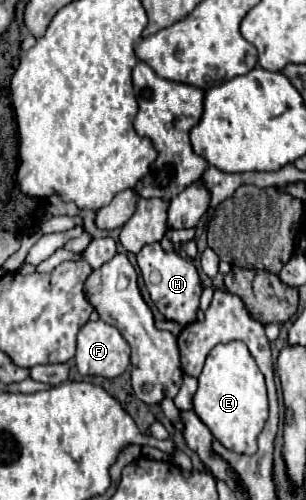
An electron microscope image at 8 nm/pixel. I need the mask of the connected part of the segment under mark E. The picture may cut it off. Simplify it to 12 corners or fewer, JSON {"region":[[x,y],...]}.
{"region":[[243,342],[217,344],[193,410],[231,452],[255,454],[267,388]]}

